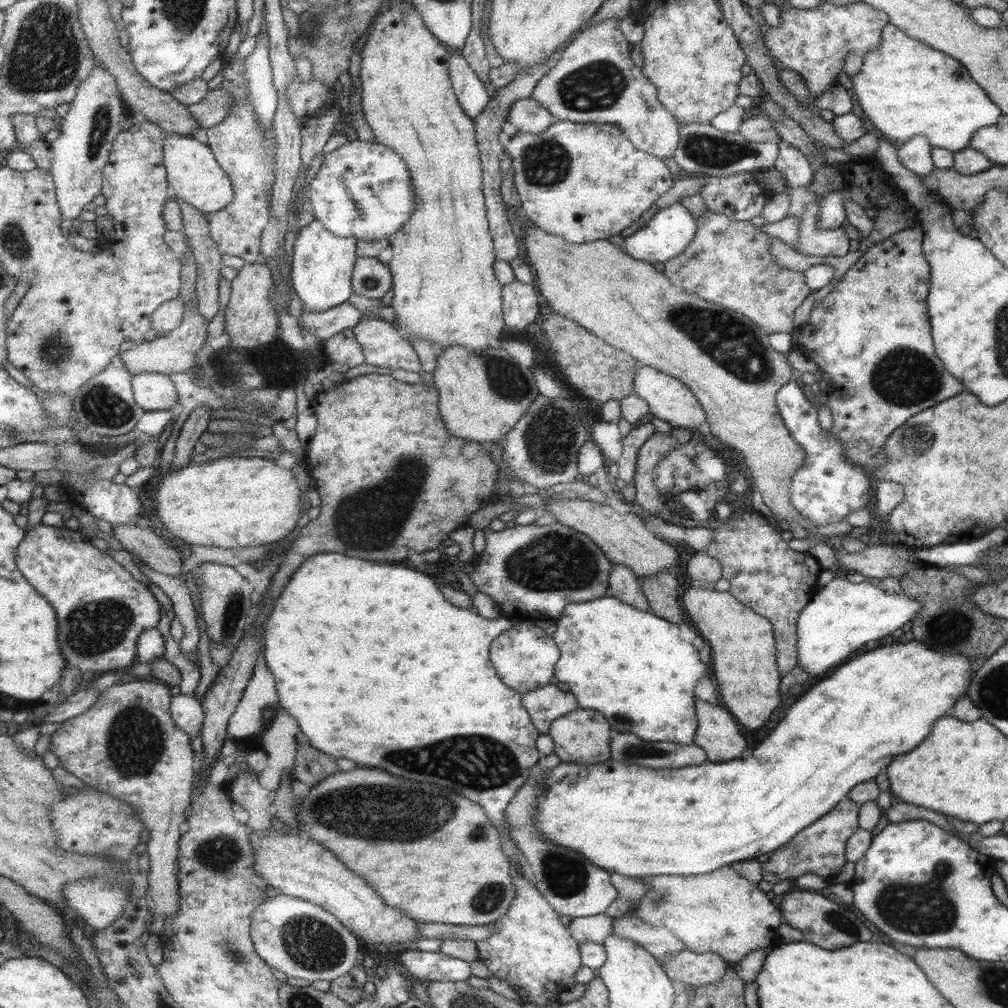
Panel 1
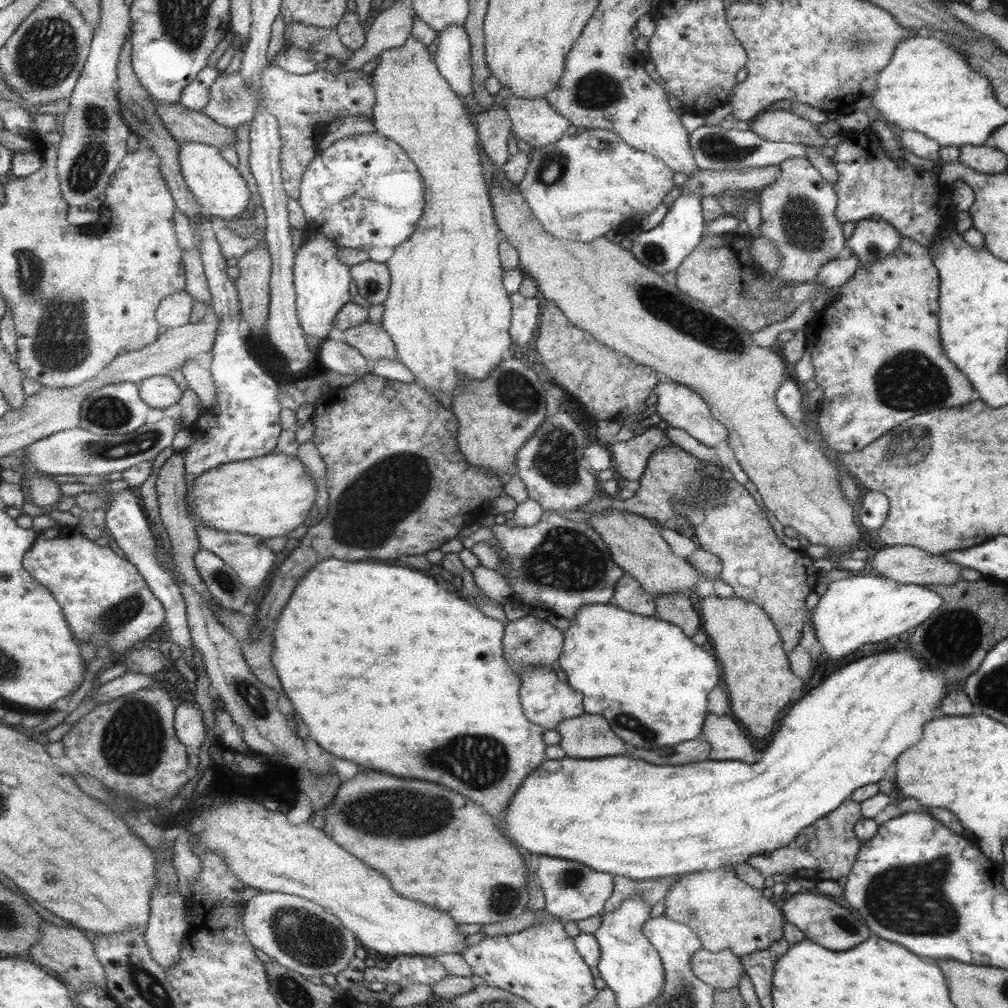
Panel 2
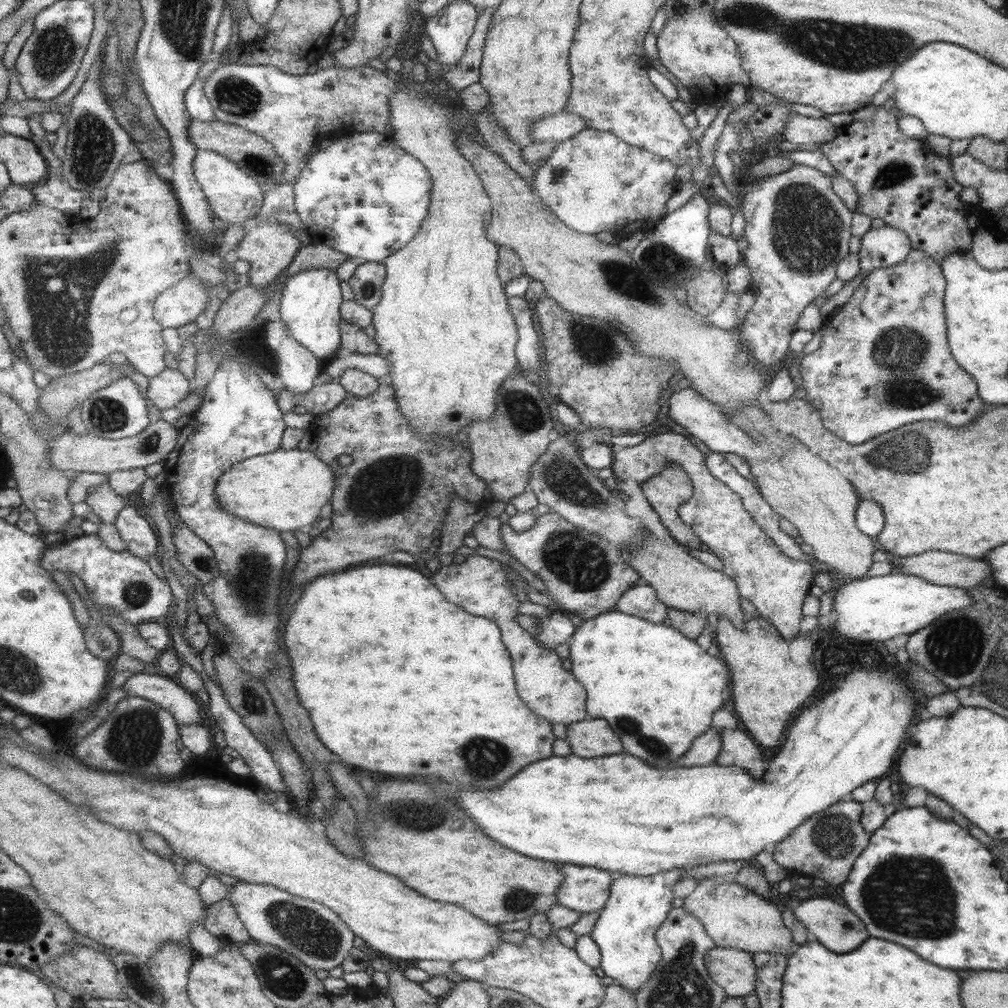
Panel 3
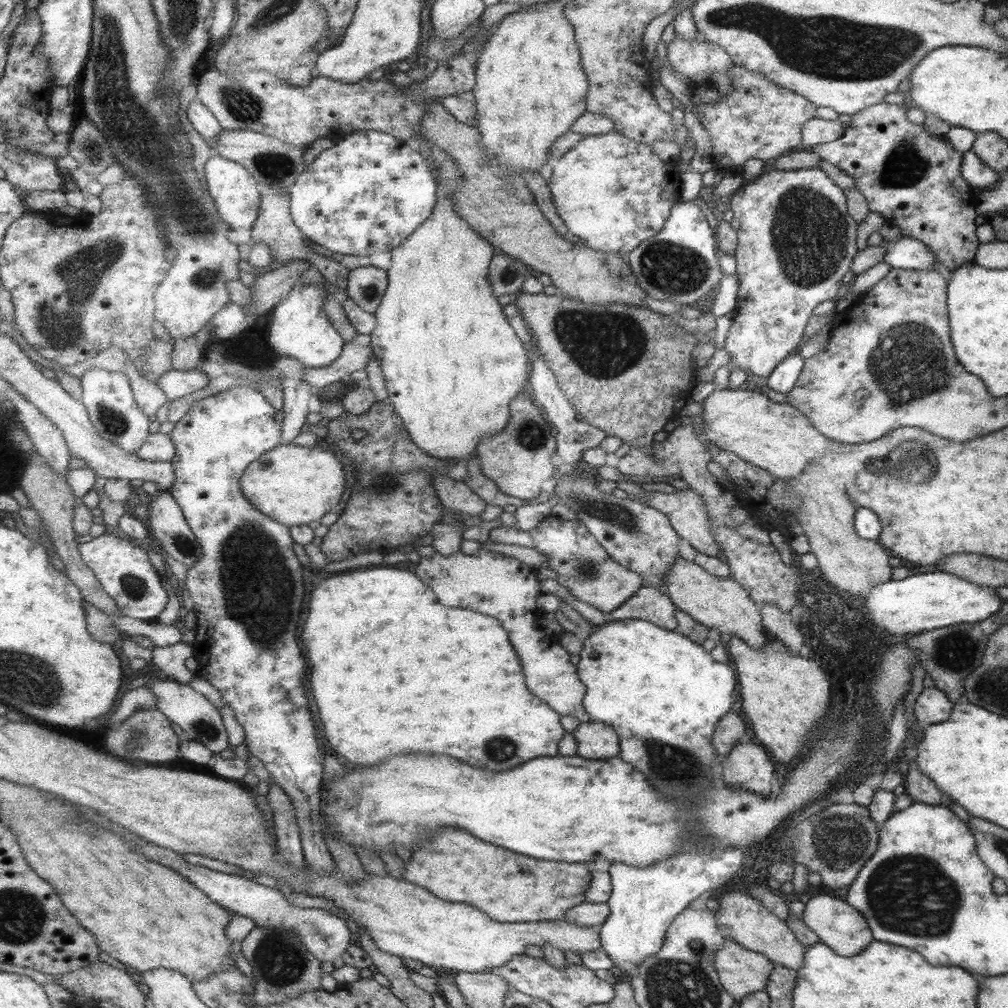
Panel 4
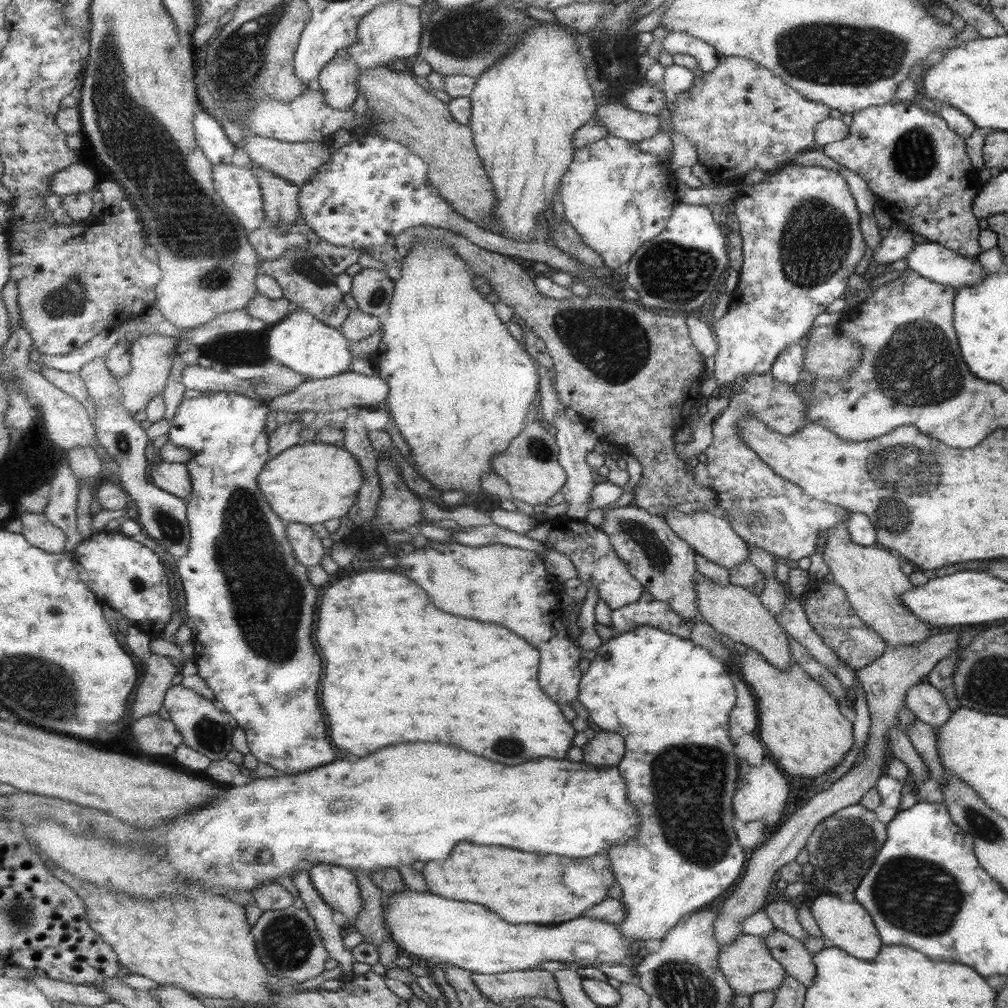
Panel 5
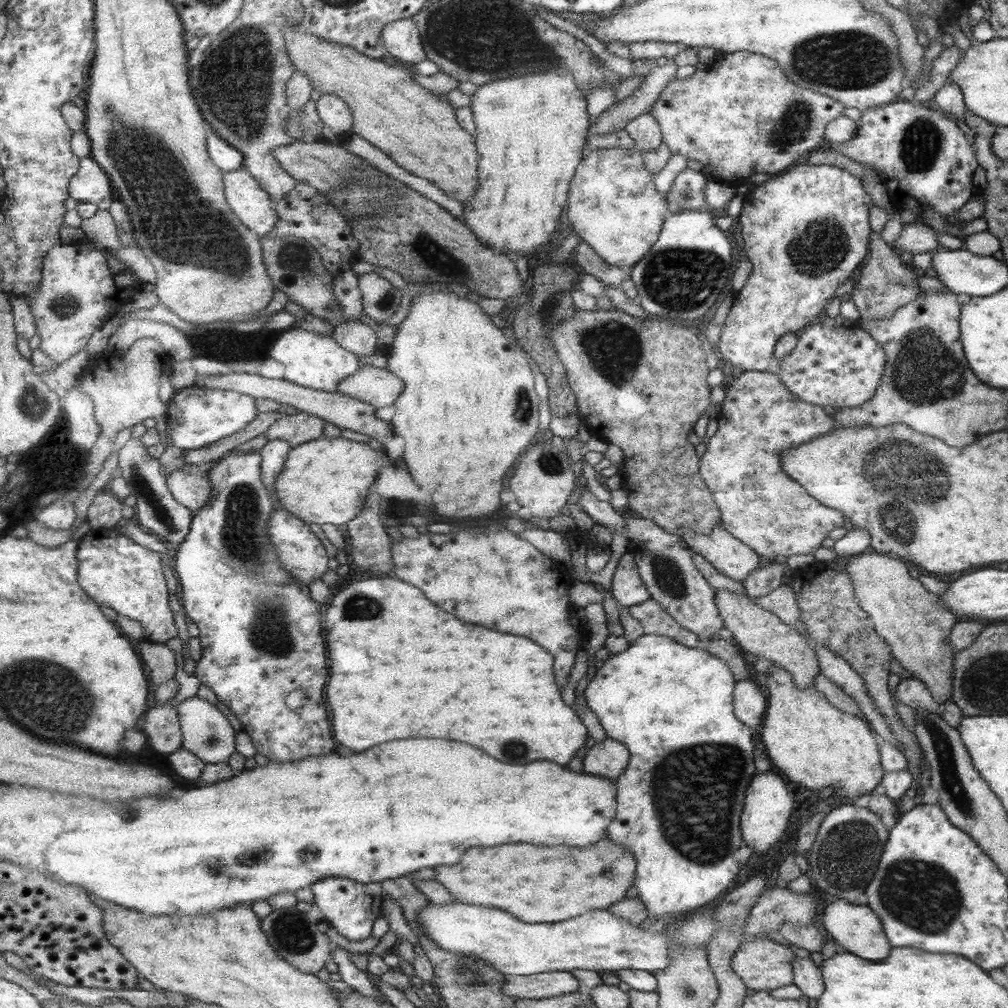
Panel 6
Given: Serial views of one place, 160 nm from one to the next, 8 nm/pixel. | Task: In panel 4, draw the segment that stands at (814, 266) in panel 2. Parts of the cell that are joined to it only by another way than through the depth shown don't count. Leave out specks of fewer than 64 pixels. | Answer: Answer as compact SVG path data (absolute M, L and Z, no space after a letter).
M816 166L801 170L773 169L758 175L753 182L736 190L729 208L739 221L733 254L739 286L723 350L732 366L767 378L786 359L791 348L801 342L801 332L813 306L837 294L839 280L849 270L851 259L858 251L855 247L857 222L847 212L845 193Z

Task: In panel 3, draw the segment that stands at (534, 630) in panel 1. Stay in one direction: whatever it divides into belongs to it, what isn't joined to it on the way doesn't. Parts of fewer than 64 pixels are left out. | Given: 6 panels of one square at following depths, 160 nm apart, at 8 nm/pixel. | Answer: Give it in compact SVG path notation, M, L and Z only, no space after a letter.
M559 610L538 618L537 626L539 626L539 633L534 635L534 639L541 648L553 651L559 644L568 642L575 630L575 626L570 621L568 614Z

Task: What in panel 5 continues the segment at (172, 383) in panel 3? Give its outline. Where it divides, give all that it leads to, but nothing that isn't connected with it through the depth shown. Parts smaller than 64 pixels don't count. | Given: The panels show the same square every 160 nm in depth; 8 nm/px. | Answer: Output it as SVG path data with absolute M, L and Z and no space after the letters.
M189 366L182 373L182 386L185 389L201 392L213 391L217 393L253 394L255 381L239 379L229 372L219 372L215 368L203 368L203 366Z

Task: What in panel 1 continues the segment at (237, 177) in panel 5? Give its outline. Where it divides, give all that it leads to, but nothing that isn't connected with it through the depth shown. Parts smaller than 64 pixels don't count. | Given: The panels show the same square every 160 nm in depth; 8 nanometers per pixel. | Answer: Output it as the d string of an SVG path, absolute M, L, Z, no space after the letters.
M169 133L164 144L164 163L171 191L197 210L205 214L219 212L233 200L233 181L222 169L208 144L198 142L191 136Z

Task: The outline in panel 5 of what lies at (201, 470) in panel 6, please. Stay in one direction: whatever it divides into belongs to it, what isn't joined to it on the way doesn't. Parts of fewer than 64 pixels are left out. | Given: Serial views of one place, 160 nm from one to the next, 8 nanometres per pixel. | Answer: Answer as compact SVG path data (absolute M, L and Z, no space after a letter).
M163 461L159 466L149 469L149 477L155 486L179 498L184 499L193 490L192 476L183 463Z

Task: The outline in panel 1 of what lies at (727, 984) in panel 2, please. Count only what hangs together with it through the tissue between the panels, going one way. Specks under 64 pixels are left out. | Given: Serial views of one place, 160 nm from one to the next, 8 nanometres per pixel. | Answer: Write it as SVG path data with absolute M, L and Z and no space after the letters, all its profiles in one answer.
M687 950L667 955L657 961L672 982L693 987L716 983L723 976L725 967L729 966L729 963L714 952L699 954Z

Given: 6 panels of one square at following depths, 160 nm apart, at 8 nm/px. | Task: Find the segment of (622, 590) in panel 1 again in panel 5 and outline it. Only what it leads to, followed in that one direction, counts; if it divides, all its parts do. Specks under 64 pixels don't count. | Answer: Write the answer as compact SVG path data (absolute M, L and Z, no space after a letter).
M646 590L635 603L610 612L611 630L615 634L627 632L639 625L662 629L683 639L690 635L690 623L684 621L669 604L655 600Z

